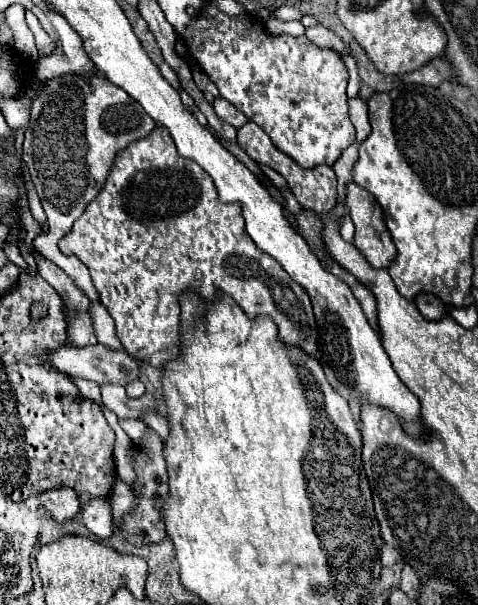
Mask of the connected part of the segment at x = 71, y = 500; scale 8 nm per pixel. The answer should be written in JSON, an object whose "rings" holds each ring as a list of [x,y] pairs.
{"rings":[[[58,488],[58,490],[48,490],[40,494],[40,506],[56,520],[56,522],[66,522],[74,518],[80,510],[80,500],[74,490],[70,488]]]}

